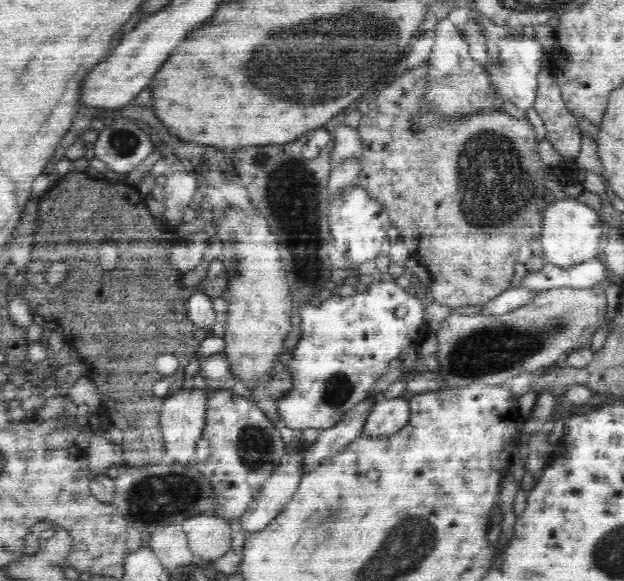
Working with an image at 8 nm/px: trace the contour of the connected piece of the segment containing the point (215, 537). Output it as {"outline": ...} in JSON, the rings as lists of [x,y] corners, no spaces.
{"outline":[[[208,513],[194,515],[181,523],[189,549],[202,560],[223,557],[232,548],[229,522]]]}

